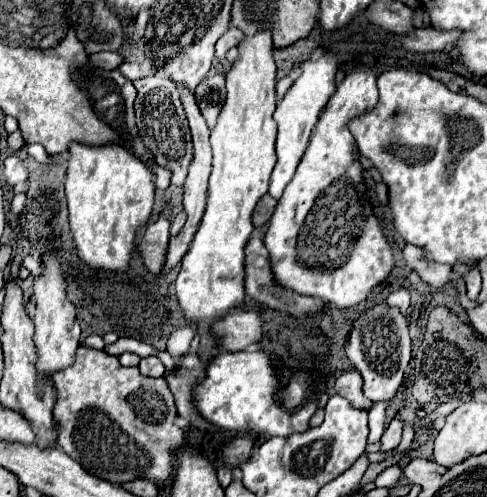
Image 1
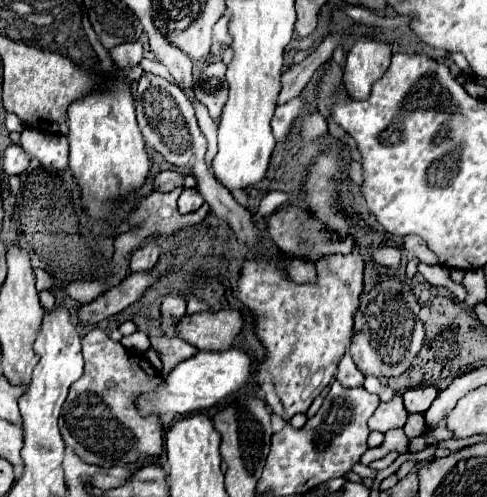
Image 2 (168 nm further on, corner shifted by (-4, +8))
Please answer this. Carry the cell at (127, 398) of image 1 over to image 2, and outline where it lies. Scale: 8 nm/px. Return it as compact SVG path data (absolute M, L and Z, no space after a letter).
M94 328L82 338L82 356L84 356L84 374L76 380L68 392L66 404L60 416L60 430L66 446L70 446L86 464L94 464L100 468L120 466L126 470L140 468L146 460L154 460L162 454L162 424L158 416L140 416L134 404L134 398L142 392L152 392L162 384L162 376L152 368L152 364L144 356L130 354L120 342L110 340L110 336Z

